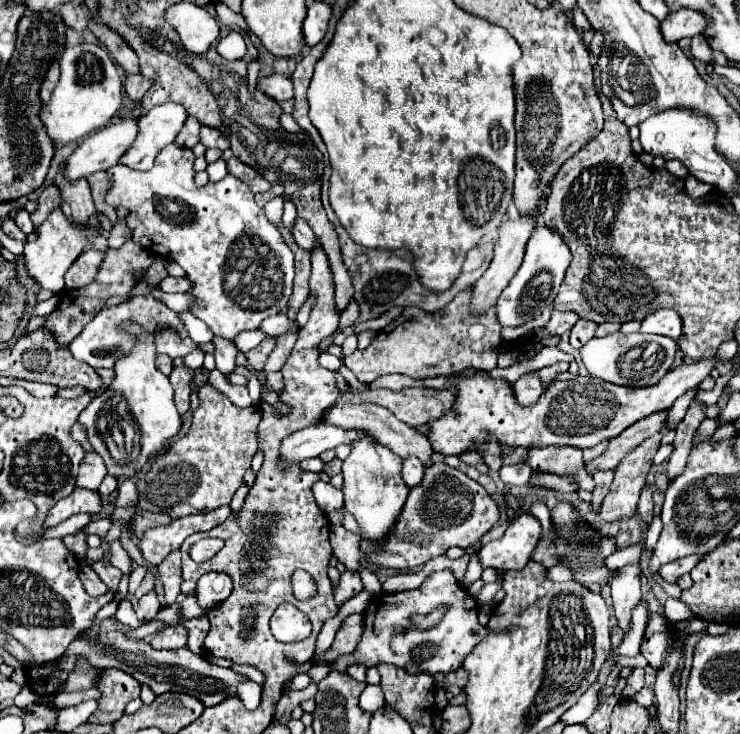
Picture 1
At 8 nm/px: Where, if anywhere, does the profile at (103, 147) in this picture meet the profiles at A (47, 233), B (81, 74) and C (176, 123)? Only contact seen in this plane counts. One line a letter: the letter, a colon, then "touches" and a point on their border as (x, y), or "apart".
A: apart
B: touches (87, 134)
C: touches (132, 142)

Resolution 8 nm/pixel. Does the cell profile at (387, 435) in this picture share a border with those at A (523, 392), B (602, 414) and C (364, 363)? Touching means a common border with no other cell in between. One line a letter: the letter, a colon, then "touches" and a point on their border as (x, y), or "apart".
A: apart
B: touches (430, 443)
C: apart

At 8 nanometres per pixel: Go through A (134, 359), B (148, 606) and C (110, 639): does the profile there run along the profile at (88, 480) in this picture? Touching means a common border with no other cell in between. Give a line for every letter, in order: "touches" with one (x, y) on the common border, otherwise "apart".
A: touches (102, 459)
B: apart
C: apart

